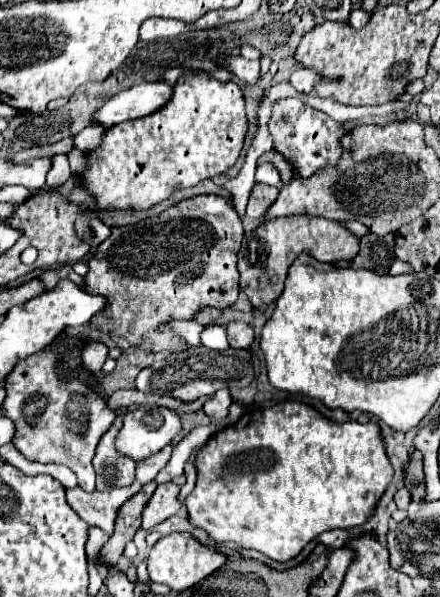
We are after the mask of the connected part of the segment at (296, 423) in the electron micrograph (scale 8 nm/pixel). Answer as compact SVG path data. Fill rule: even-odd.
M297 400L243 414L233 426L211 436L195 466L199 470L197 484L185 498L191 524L207 530L215 542L233 542L277 562L295 558L325 530L349 530L367 522L393 480L393 466L385 454L377 422L361 424L351 420L337 424Z

